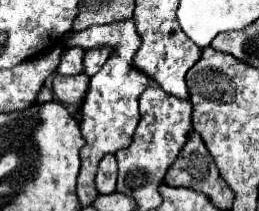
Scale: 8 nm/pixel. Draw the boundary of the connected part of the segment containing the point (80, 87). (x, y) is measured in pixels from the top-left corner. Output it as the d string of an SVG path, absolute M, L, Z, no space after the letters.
M56 75L54 83L52 83L52 91L56 95L56 99L60 103L64 103L66 107L70 107L74 113L80 107L80 101L84 99L84 93L88 89L88 75L76 75L76 77L64 77L64 75Z

